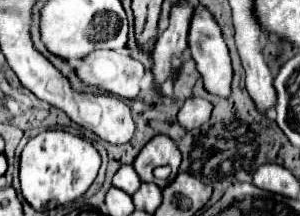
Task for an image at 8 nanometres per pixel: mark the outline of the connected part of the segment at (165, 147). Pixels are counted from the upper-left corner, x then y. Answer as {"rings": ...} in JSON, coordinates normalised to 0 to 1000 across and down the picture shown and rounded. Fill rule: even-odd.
{"rings":[[[517,625],[477,690],[470,708],[450,727],[443,773],[457,792],[457,810],[470,819],[470,838],[490,847],[517,847],[530,866],[550,866],[557,847],[570,847],[570,829],[590,810],[603,755],[603,708],[597,681],[583,671],[577,644],[543,634],[543,625]],[[530,764],[570,764],[570,819],[563,829],[517,829],[510,819],[510,782]]]}

